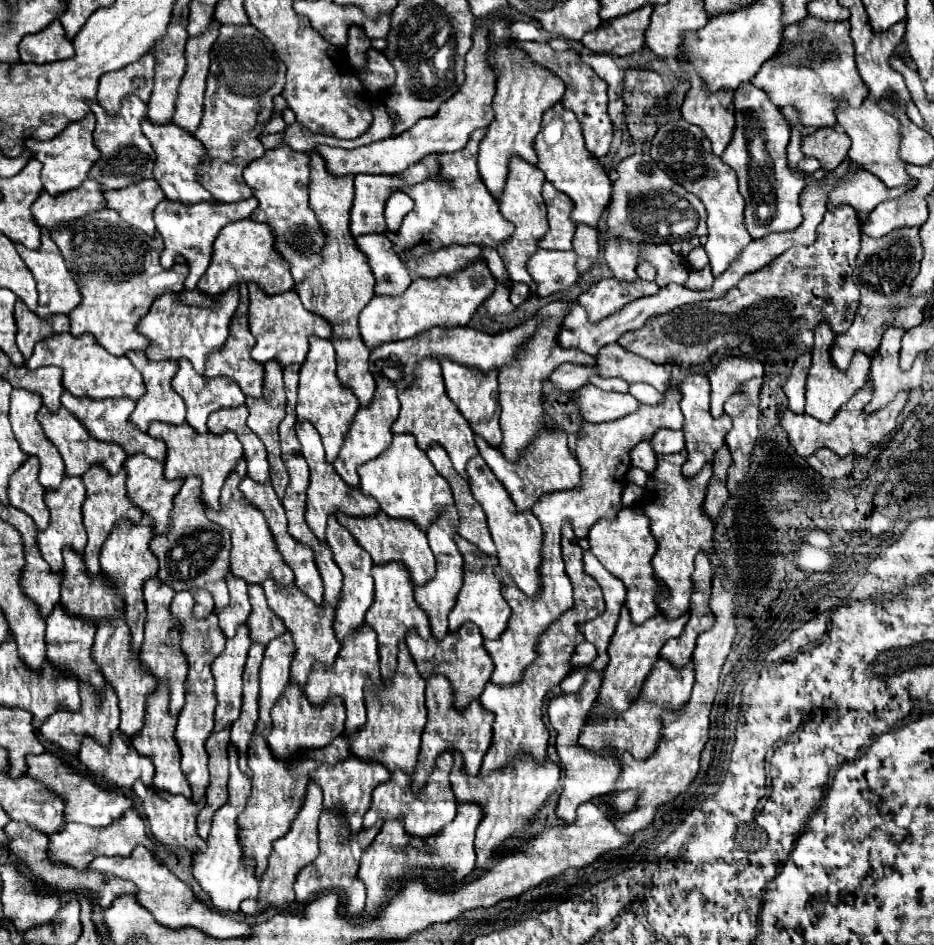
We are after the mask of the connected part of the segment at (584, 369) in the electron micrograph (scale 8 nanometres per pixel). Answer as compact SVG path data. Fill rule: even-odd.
M563 364L559 368L553 370L553 374L549 376L549 380L565 390L565 392L575 392L577 388L583 388L585 382L589 382L591 376L599 376L599 368L597 364L593 366L583 366L583 364Z

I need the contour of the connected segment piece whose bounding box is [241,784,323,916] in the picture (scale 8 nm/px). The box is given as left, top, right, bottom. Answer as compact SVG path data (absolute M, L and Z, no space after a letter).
M309 784L307 786L307 796L305 796L305 804L303 808L299 810L297 818L293 820L293 826L289 830L287 836L279 838L275 844L273 844L273 852L269 856L269 866L267 866L267 872L265 876L261 878L261 888L259 888L259 896L255 900L247 900L241 904L241 912L245 914L259 914L263 912L265 908L269 906L275 906L275 908L289 908L293 902L295 902L295 892L293 892L293 884L295 884L295 878L299 874L301 868L305 868L309 862L315 860L315 840L317 840L317 822L319 822L319 816L323 812L323 796L321 796L321 790L317 784Z

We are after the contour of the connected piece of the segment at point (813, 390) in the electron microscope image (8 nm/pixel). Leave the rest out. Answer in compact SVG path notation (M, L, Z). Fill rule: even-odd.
M819 326L815 330L815 346L813 346L813 362L809 368L809 376L807 376L807 402L805 402L805 414L821 420L821 422L829 422L835 412L841 408L841 404L845 404L857 390L861 390L867 382L867 372L871 366L869 358L855 358L849 366L847 372L839 372L829 358L829 348L831 348L831 340L835 338L835 334L831 332L829 326ZM865 360L865 362L861 362Z

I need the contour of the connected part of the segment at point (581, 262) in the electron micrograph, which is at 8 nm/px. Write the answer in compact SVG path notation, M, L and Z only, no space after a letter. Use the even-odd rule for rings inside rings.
M577 224L575 238L573 238L573 250L577 252L577 272L579 274L587 272L599 254L597 230L587 224Z

